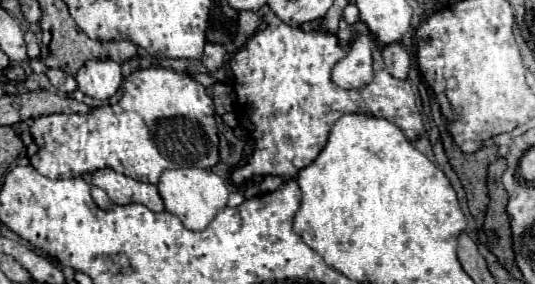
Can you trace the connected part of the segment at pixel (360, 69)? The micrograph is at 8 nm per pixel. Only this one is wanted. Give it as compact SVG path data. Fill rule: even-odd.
M358 36L354 40L348 56L342 58L332 70L332 80L340 88L346 88L346 90L360 88L374 78L374 70L372 70L374 44L376 42L372 36Z

